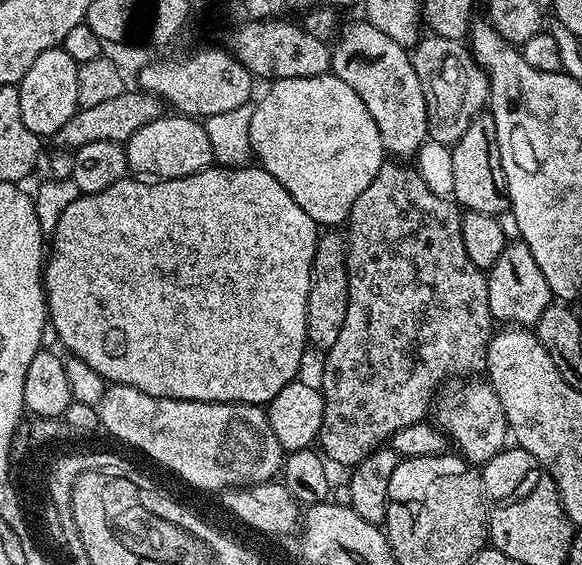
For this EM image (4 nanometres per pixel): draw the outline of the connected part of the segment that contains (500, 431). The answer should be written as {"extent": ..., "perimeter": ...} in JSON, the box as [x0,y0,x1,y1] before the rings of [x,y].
{"extent":[433,377,509,464],"perimeter":[[[467,377],[444,386],[434,400],[433,419],[439,430],[453,444],[454,450],[466,459],[468,464],[487,463],[498,451],[508,446],[509,424],[505,409],[501,409],[501,401],[490,383],[482,378]]]}

